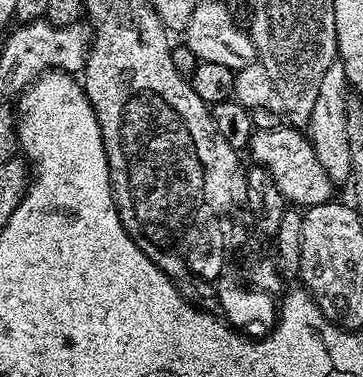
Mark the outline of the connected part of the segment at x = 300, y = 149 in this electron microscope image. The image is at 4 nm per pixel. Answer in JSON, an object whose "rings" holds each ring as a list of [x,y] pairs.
{"rings":[[[281,125],[265,131],[253,130],[247,150],[252,151],[251,162],[257,167],[265,167],[270,177],[274,177],[282,197],[289,204],[307,209],[322,205],[333,198],[333,181],[326,177],[326,169],[322,169],[322,161],[318,161],[312,143],[303,130],[291,125]]]}

